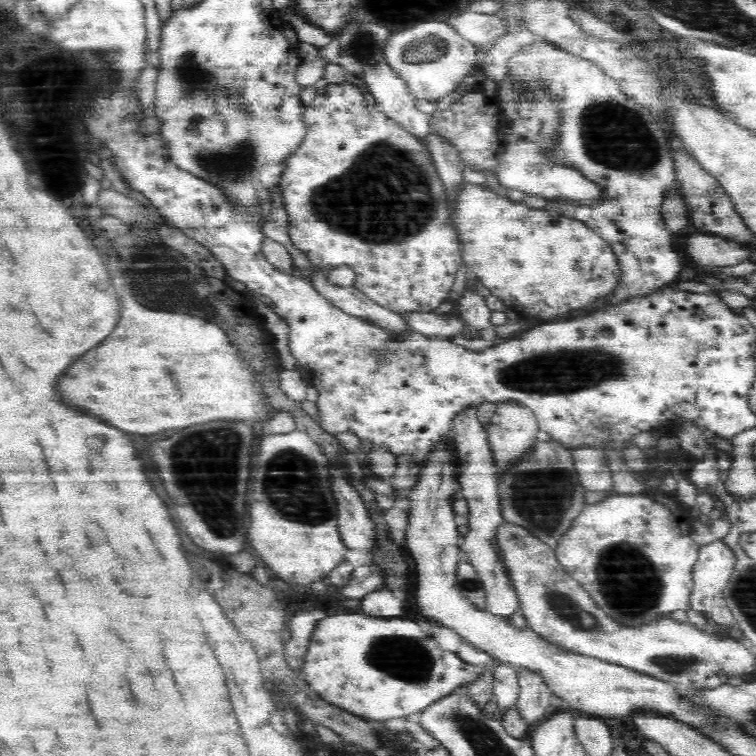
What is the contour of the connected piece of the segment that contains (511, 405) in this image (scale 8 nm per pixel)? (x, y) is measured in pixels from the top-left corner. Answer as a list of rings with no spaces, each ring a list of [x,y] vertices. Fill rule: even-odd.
[[[502,399],[494,406],[495,413],[486,430],[495,462],[502,470],[514,464],[521,451],[530,449],[539,428],[533,410],[516,399]]]

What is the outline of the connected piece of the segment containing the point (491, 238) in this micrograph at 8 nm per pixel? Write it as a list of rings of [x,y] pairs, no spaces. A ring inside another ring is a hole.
[[[472,186],[458,196],[456,210],[451,212],[459,251],[464,266],[474,274],[490,292],[502,299],[516,315],[530,316],[534,320],[552,320],[556,316],[582,310],[602,296],[614,292],[622,280],[622,268],[616,251],[582,219],[560,216],[544,209],[538,210],[511,201],[503,193],[496,193],[486,186]]]

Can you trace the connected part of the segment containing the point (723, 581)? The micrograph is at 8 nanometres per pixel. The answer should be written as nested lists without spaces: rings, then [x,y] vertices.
[[[722,540],[710,542],[710,544],[700,545],[698,548],[698,558],[694,561],[691,575],[693,580],[693,591],[689,598],[688,609],[696,614],[700,614],[705,619],[718,624],[722,628],[735,628],[738,624],[736,616],[726,607],[722,598],[722,591],[730,580],[731,574],[735,571],[735,554],[730,546]]]

